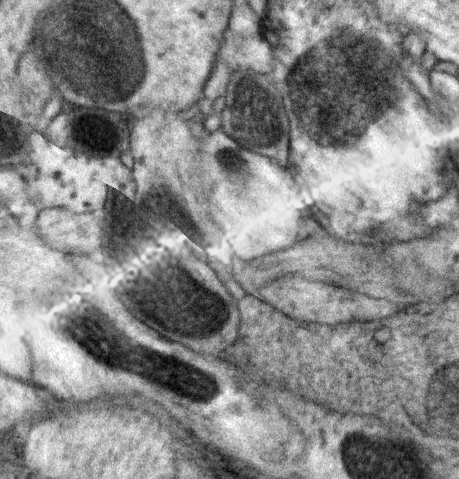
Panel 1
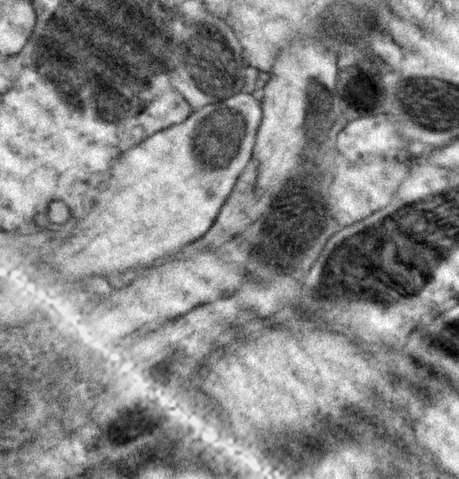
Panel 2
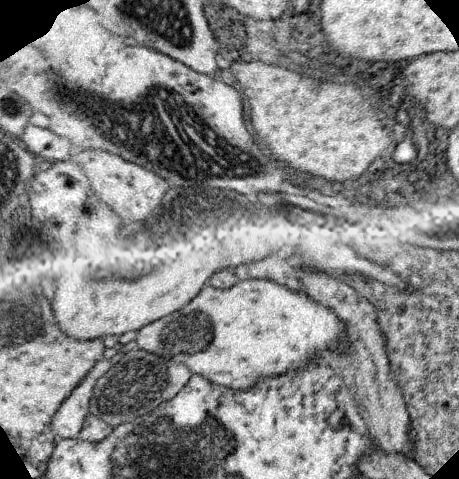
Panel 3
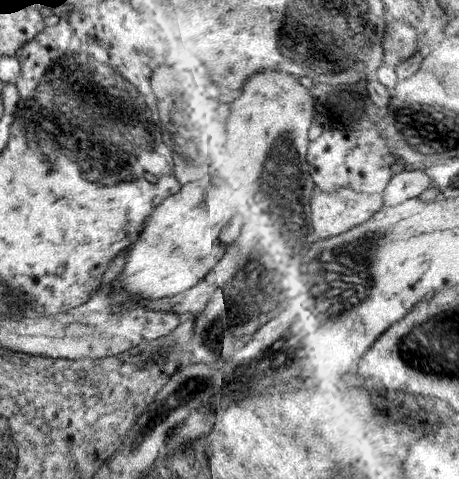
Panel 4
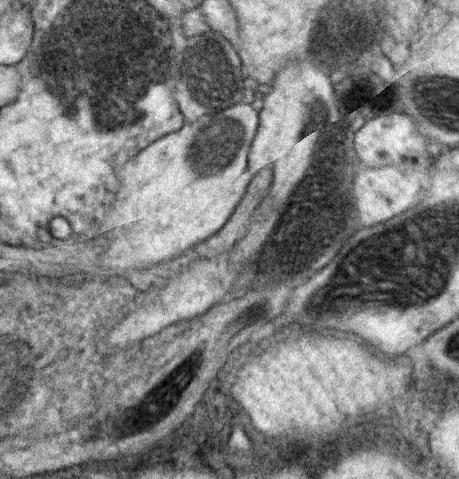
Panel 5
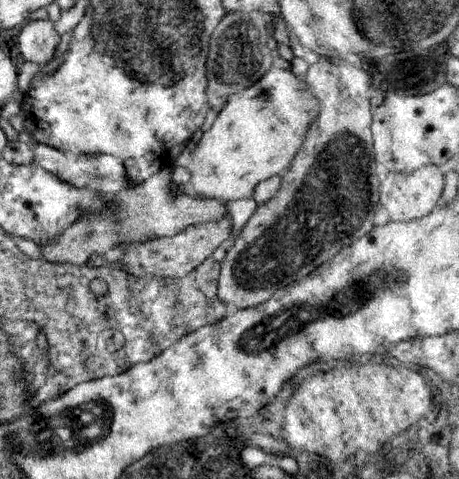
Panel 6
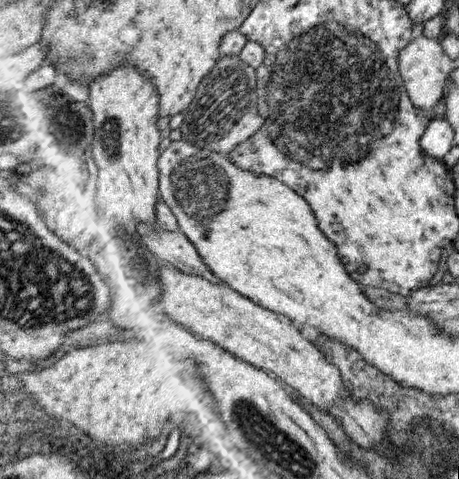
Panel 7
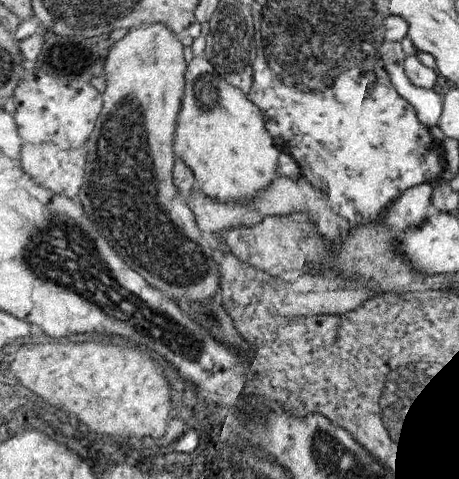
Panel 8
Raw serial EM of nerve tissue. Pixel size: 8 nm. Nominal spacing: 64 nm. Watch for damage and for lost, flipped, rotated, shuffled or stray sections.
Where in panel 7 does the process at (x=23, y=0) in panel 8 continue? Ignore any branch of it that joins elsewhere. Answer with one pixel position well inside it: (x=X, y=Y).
(x=16, y=26)

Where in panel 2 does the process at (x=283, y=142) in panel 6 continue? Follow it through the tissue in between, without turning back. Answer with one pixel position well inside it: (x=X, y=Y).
(x=166, y=193)

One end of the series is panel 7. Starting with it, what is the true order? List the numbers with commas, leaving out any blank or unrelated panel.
7, 2, 5, 3, 4, 8, 1, 6

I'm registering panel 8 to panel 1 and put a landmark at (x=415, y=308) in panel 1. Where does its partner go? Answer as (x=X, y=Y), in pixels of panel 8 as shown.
(x=371, y=303)

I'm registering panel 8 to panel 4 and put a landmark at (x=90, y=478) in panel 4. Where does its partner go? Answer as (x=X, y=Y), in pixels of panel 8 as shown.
(x=304, y=424)

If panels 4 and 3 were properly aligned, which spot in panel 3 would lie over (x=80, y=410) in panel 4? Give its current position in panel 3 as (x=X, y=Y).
(x=437, y=296)

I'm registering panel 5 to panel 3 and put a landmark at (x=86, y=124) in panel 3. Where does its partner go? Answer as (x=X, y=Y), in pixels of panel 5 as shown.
(x=456, y=207)

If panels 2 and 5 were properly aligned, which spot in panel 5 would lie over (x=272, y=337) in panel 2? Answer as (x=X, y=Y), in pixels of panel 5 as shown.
(x=285, y=335)

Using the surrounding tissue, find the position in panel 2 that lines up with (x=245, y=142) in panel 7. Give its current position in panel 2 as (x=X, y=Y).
(x=179, y=97)

